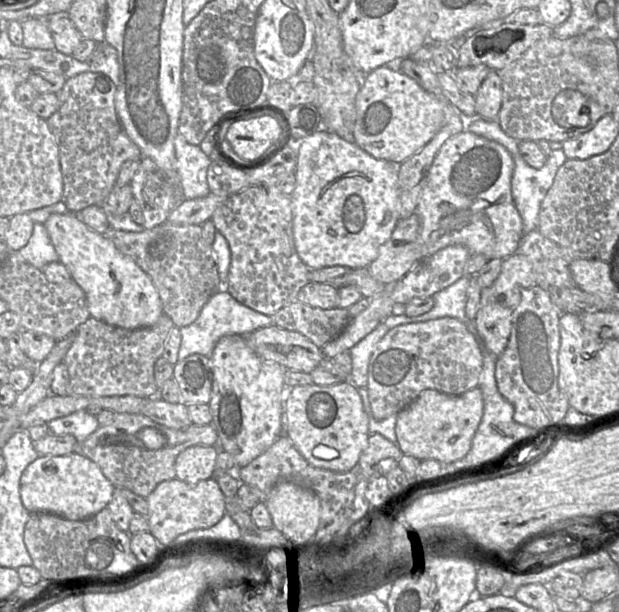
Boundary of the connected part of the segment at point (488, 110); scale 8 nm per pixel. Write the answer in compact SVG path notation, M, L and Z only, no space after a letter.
M491 71L476 95L476 113L486 120L498 120L503 103L502 79Z

